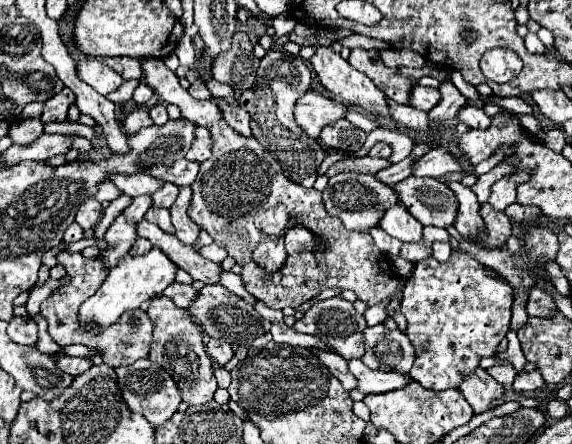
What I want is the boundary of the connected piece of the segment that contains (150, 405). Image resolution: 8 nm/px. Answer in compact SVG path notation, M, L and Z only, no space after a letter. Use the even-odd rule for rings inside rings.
M145 358L145 360L133 362L131 366L115 368L115 374L117 374L117 382L121 382L121 394L129 406L129 410L143 414L155 428L163 426L177 412L177 406L181 404L179 390L173 382L173 378L165 370L161 370L161 366L157 366Z

